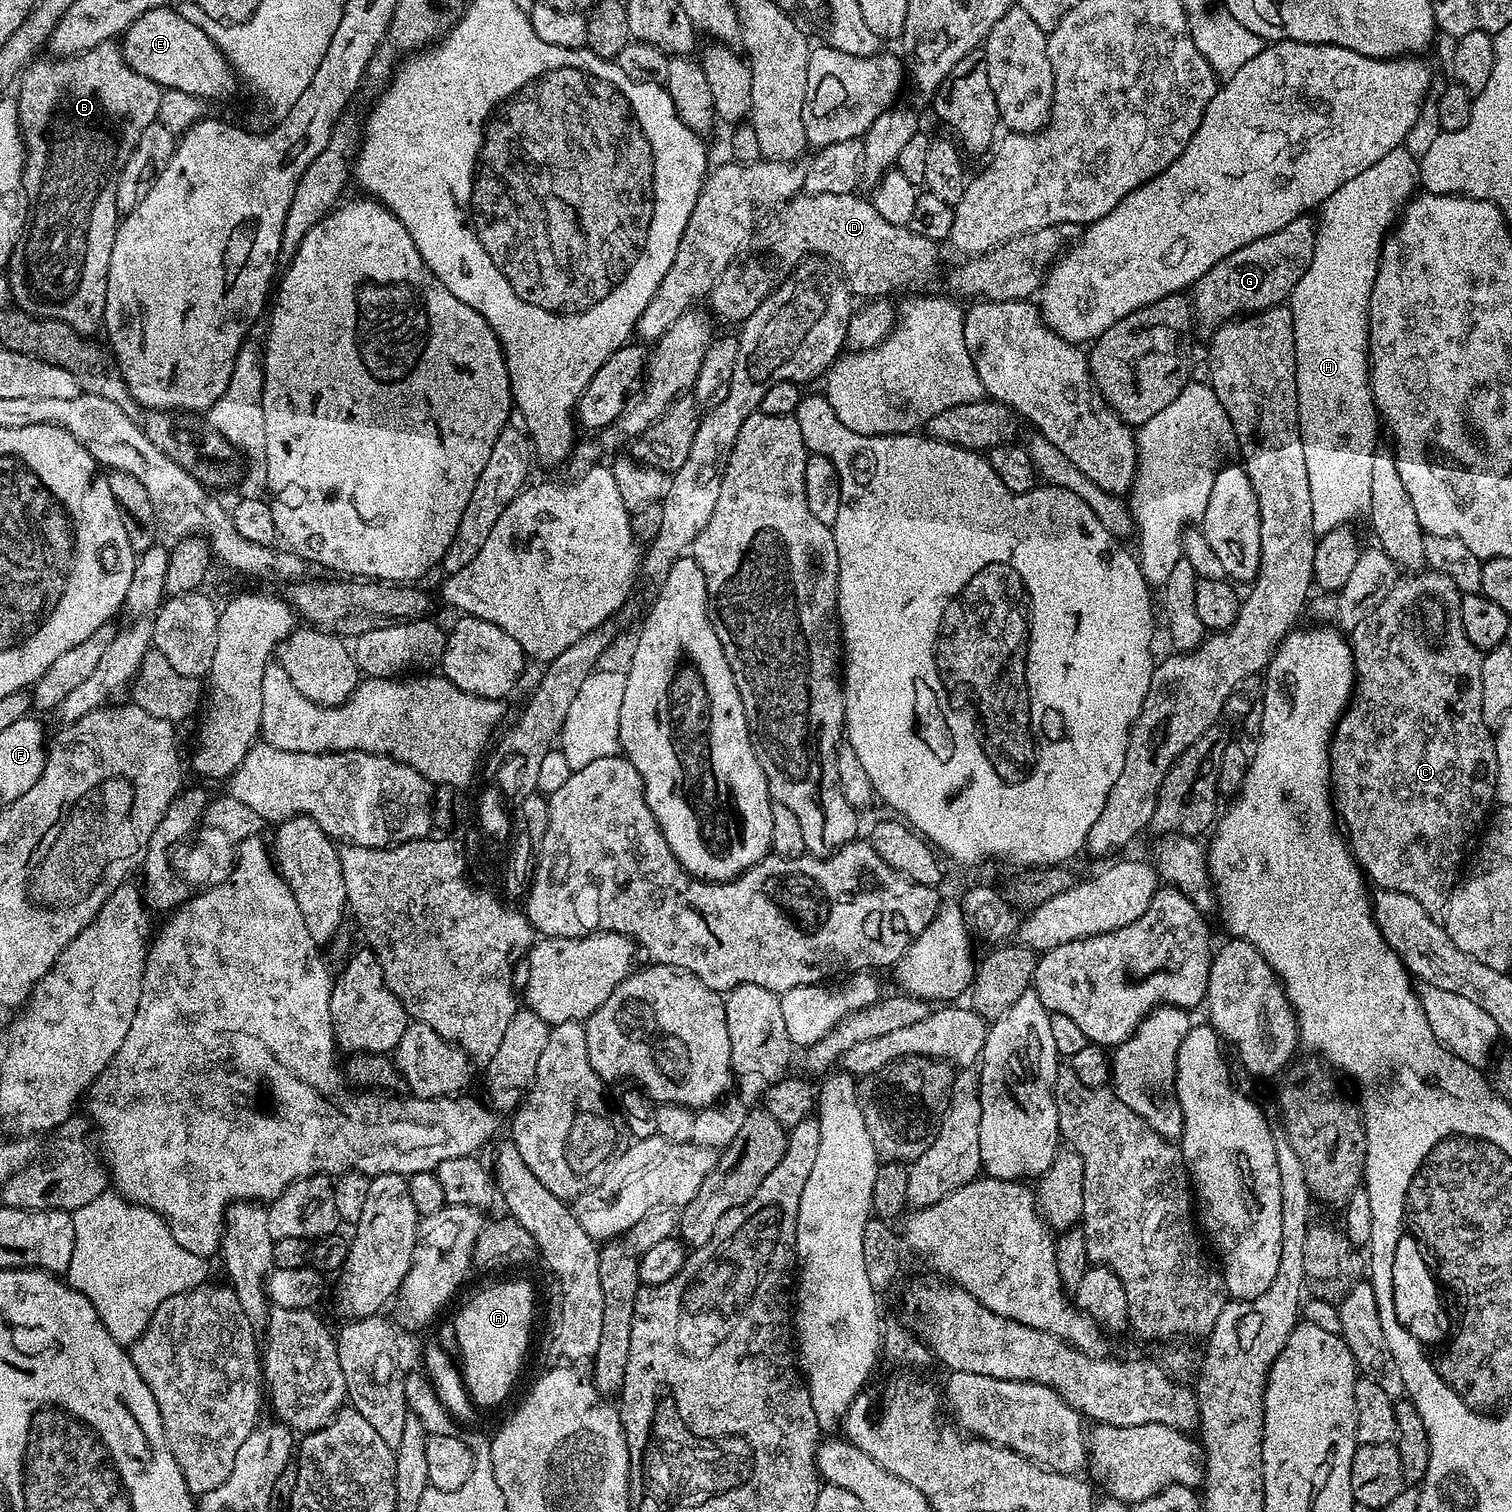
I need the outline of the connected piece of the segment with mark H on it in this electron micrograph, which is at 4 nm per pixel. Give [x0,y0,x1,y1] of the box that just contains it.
[1290,146,1420,534]

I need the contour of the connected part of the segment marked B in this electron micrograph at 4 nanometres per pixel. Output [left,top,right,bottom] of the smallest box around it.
[6,42,162,337]

